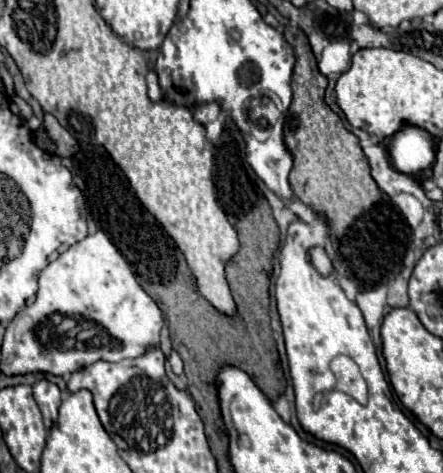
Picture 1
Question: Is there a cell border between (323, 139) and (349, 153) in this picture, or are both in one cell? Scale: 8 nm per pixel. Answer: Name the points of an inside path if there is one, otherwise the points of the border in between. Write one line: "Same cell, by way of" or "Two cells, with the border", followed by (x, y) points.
Same cell, by way of (334, 148)

